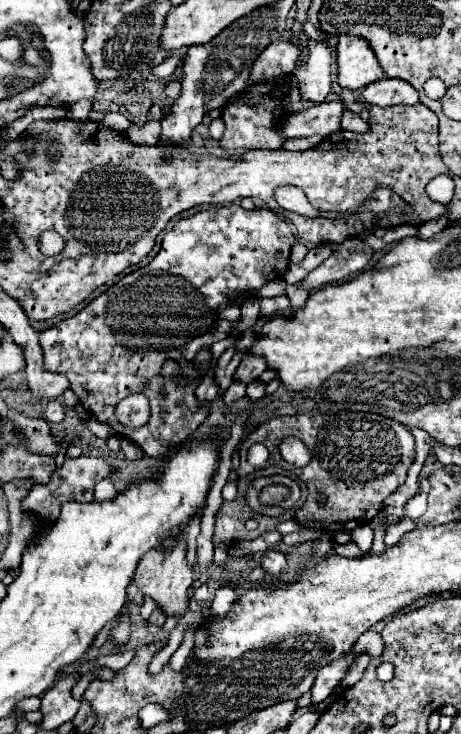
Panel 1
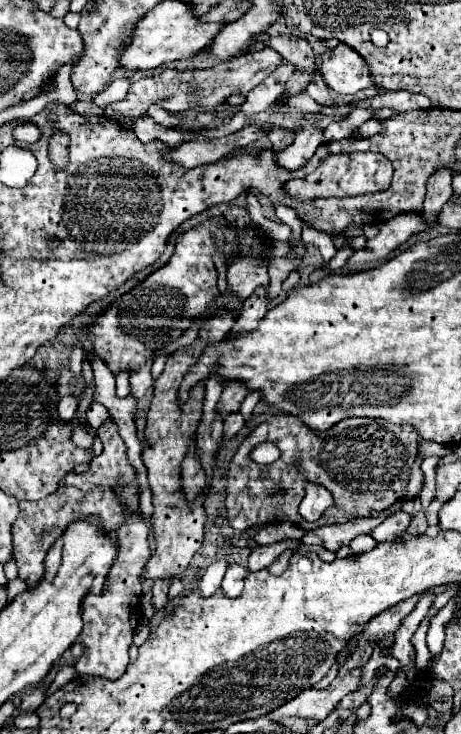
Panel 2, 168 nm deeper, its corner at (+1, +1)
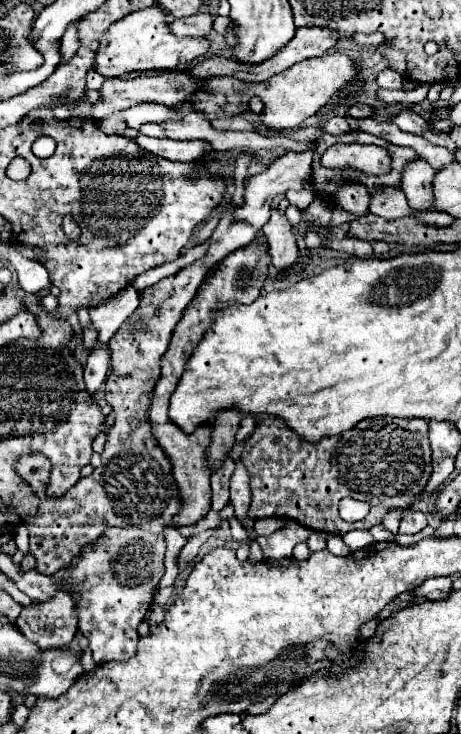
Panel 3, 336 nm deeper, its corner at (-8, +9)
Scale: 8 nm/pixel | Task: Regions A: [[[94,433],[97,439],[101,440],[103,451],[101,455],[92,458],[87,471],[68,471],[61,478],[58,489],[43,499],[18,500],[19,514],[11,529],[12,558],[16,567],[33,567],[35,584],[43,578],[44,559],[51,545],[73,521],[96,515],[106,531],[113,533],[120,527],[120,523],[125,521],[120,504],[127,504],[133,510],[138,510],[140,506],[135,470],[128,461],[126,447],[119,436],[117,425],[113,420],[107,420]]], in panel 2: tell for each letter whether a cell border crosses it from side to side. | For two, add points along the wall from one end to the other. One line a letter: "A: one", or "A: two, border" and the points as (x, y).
A: one

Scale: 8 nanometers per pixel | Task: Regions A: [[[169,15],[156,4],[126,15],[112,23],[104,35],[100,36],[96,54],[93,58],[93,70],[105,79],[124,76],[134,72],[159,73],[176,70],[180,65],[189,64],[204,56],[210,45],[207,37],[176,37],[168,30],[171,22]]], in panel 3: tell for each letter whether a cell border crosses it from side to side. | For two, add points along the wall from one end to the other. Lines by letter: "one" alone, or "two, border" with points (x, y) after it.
A: one

